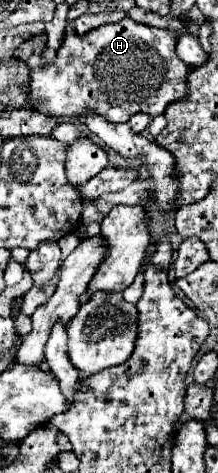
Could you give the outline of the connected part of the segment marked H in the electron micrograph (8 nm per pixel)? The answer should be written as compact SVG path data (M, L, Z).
M125 16L119 24L107 24L95 28L83 36L75 34L71 26L67 26L65 40L57 52L57 58L51 64L41 62L41 36L31 36L27 42L17 48L17 56L29 64L29 100L27 106L33 110L47 114L47 116L77 116L85 108L95 110L103 118L113 124L127 122L131 114L145 112L145 114L163 114L165 108L177 100L187 98L187 76L189 66L177 58L177 32L159 30L145 24L139 24Z

